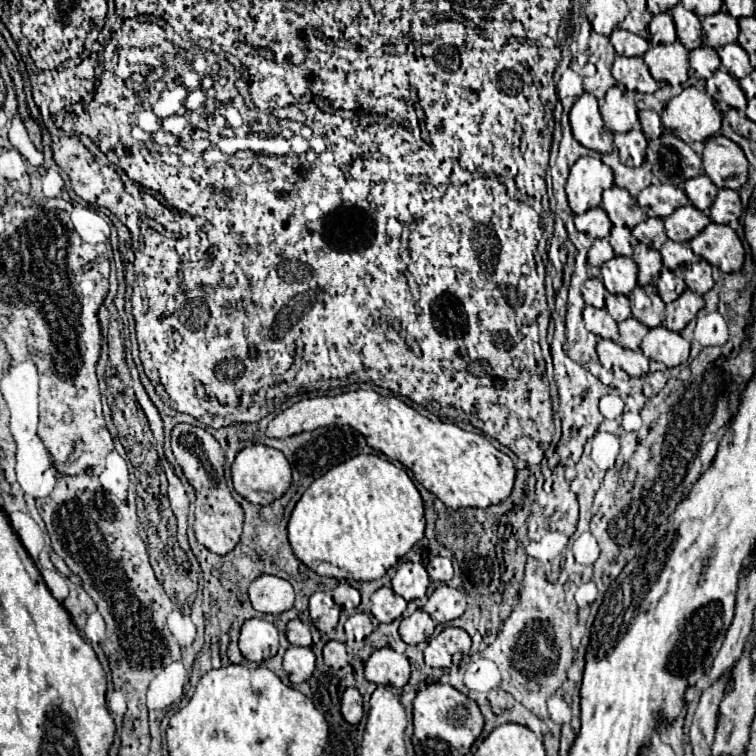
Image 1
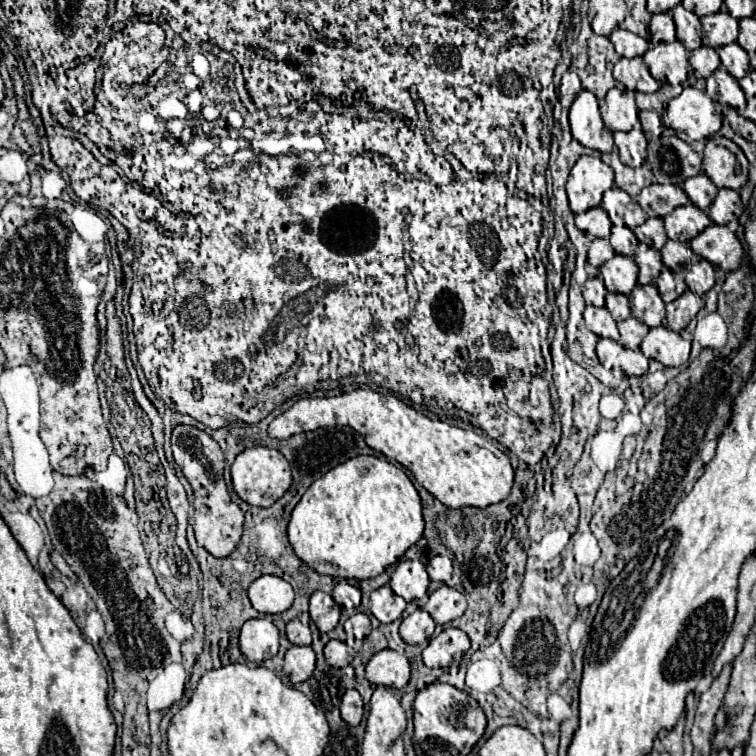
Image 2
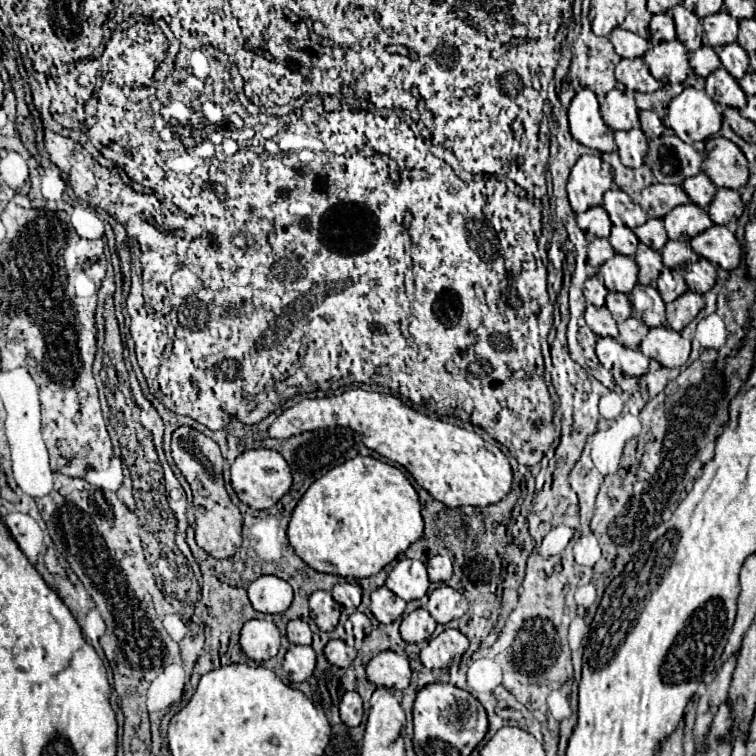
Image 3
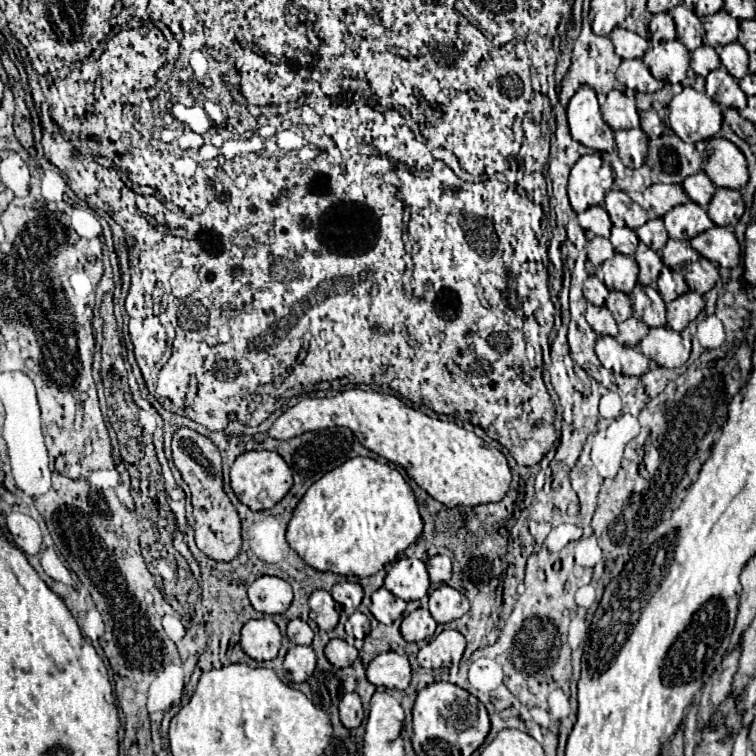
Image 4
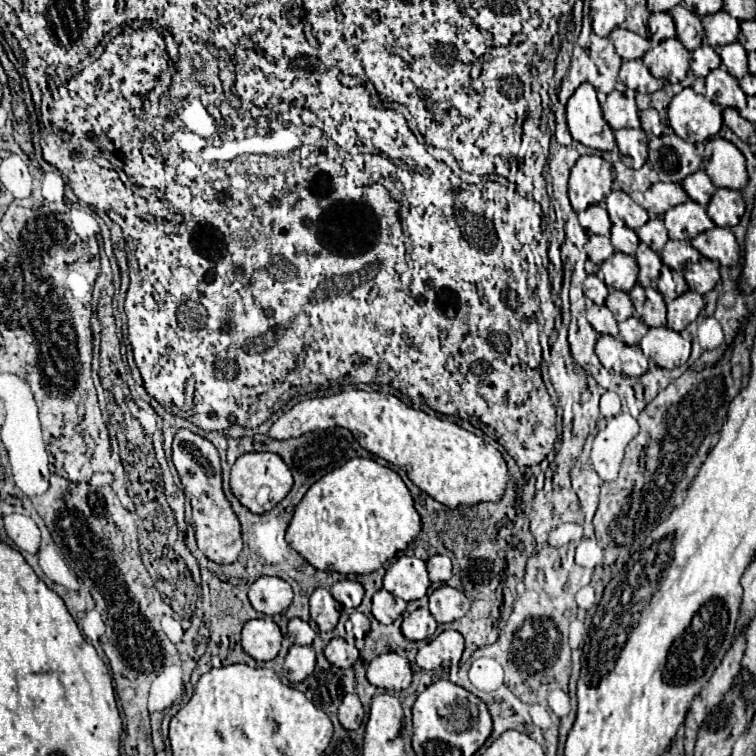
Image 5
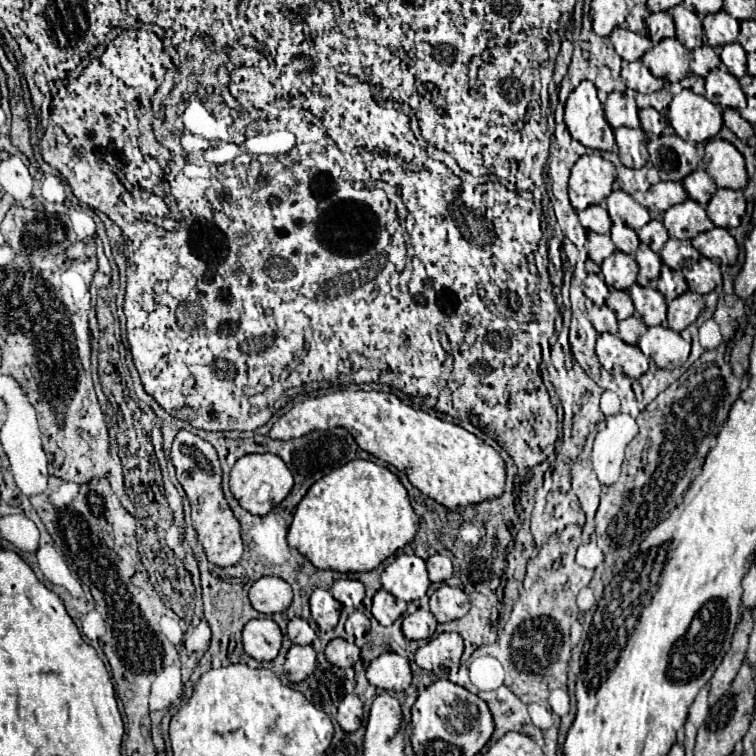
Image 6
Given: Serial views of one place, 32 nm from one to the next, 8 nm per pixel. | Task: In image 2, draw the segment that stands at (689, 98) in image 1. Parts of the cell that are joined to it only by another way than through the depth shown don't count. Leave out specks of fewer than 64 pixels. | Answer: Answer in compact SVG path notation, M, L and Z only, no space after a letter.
M684 88L680 96L668 102L662 122L666 128L672 128L680 140L690 144L714 136L722 126L722 114L706 92Z

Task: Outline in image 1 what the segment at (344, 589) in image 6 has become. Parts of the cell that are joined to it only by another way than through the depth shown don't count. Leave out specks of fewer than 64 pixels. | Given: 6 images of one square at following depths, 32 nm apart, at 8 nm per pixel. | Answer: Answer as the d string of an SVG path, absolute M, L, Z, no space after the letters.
M342 580L336 588L334 588L334 592L332 592L332 596L334 596L334 602L338 604L338 606L342 606L342 608L358 608L358 604L360 604L360 592L354 588L354 586L350 586L346 580Z

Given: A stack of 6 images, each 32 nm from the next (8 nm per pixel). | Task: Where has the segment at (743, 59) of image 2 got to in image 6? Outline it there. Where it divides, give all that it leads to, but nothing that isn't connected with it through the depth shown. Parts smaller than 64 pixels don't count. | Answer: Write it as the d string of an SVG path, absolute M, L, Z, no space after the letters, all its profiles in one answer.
M738 42L726 44L720 50L720 60L728 68L728 72L736 78L742 78L746 74L746 52Z

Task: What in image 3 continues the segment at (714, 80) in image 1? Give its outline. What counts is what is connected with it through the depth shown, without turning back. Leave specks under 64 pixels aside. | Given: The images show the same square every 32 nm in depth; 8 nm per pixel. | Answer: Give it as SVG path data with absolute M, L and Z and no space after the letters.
M722 66L716 72L712 72L712 76L706 78L706 94L718 104L732 106L738 110L742 110L746 104L746 96L738 86L736 78L728 76L728 72L724 72Z

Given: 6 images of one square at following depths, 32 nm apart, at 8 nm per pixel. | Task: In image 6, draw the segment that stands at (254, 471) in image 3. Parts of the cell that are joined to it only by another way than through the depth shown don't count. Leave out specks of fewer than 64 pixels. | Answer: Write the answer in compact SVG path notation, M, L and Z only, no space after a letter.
M246 454L236 460L230 472L230 492L242 508L256 516L268 514L274 508L274 504L278 506L290 494L292 484L292 472L276 454Z

